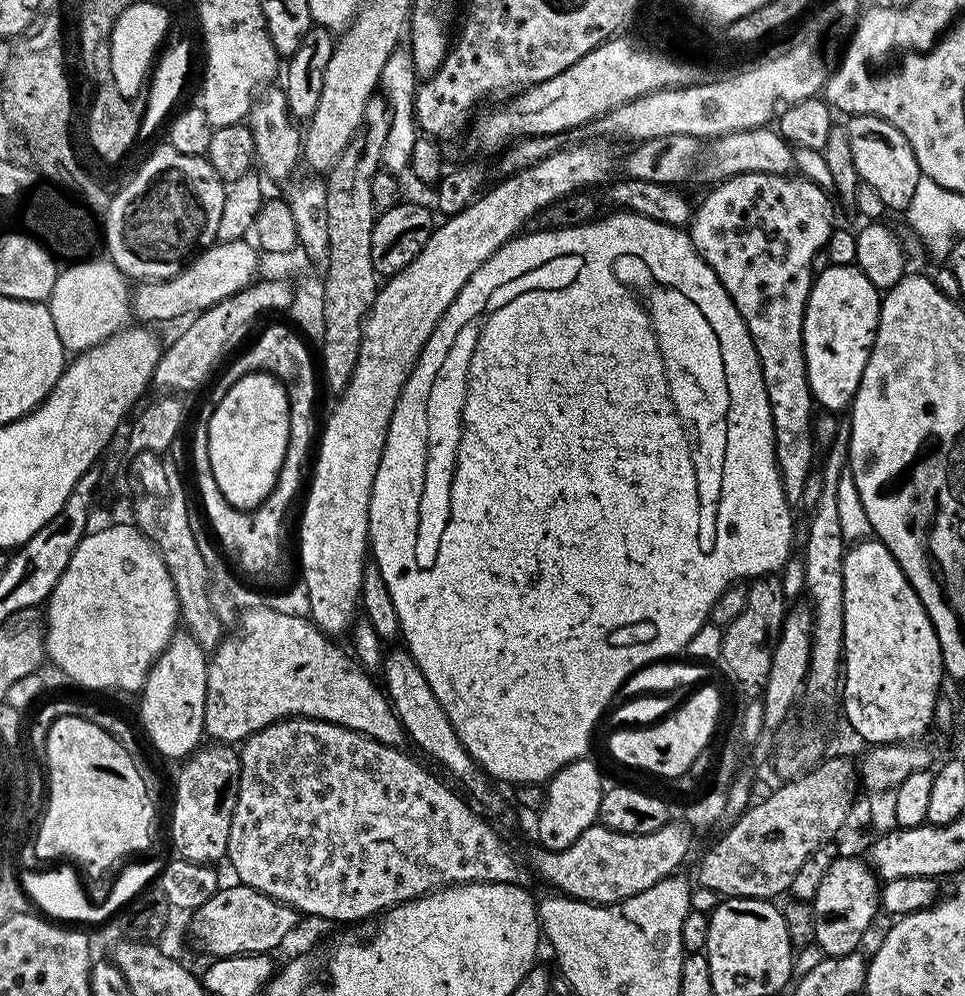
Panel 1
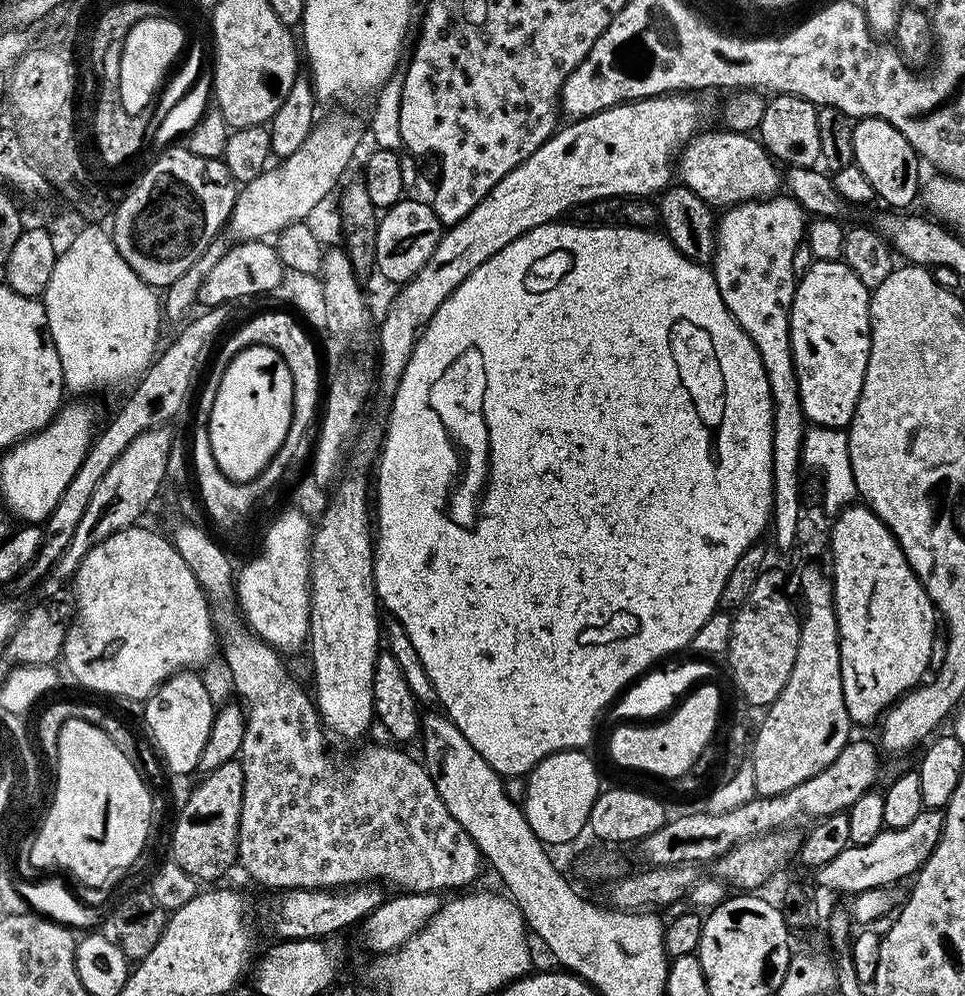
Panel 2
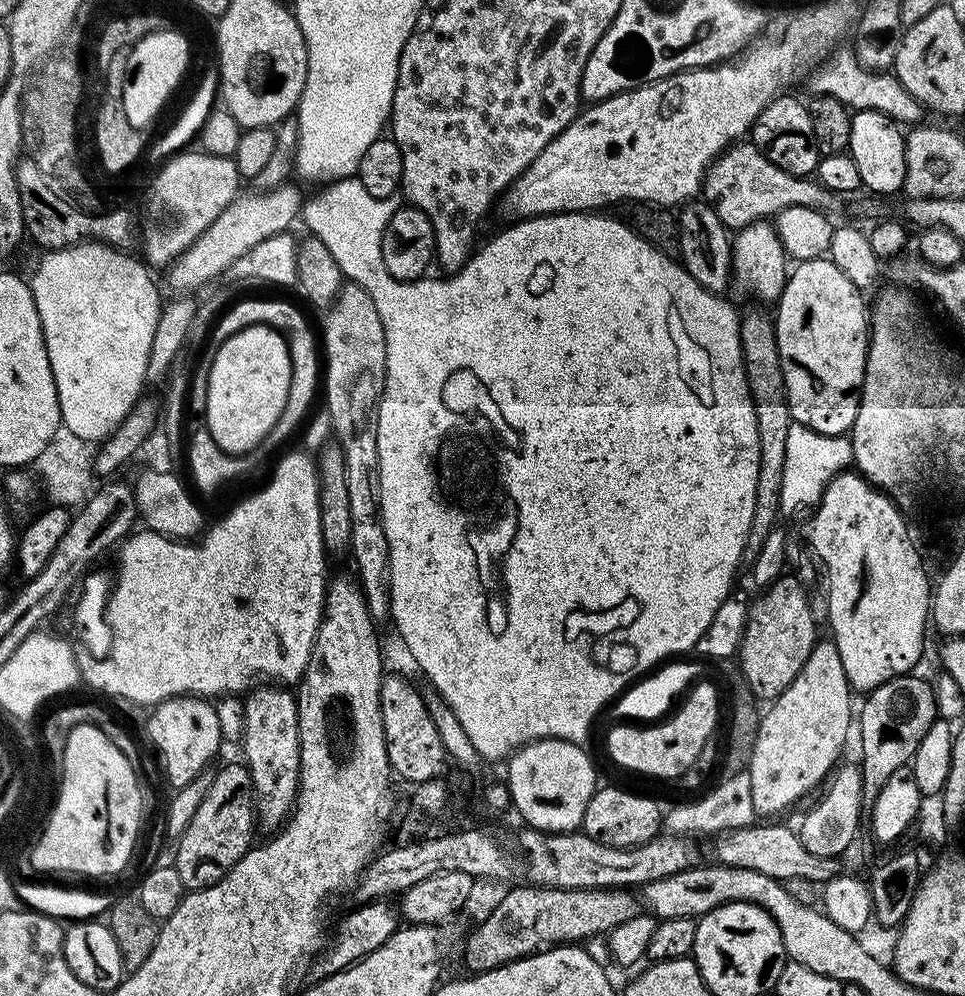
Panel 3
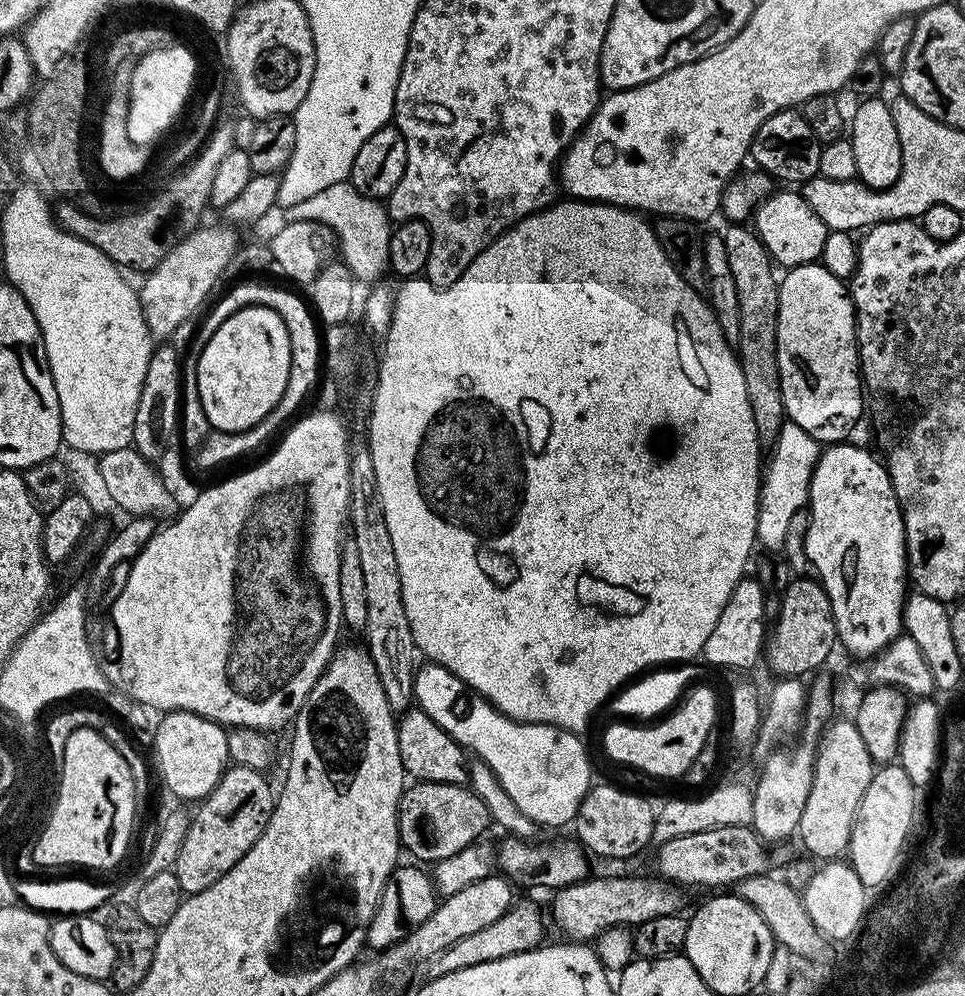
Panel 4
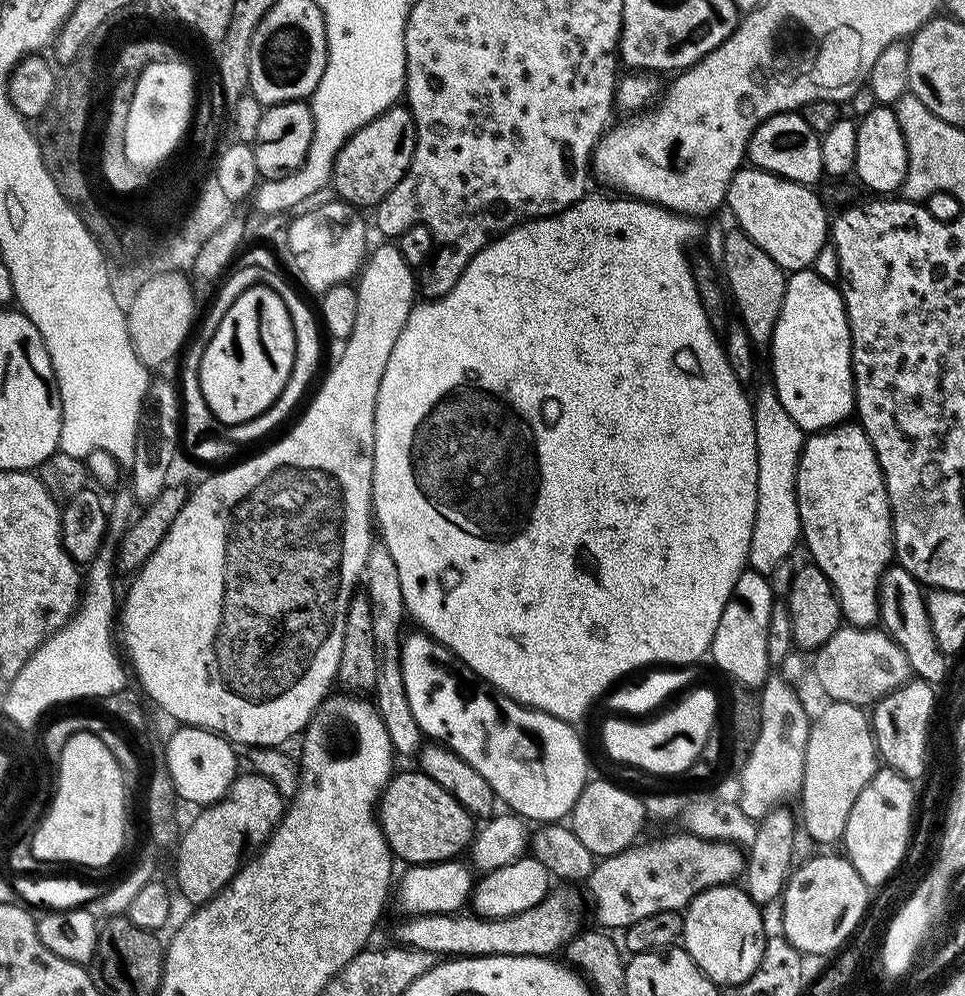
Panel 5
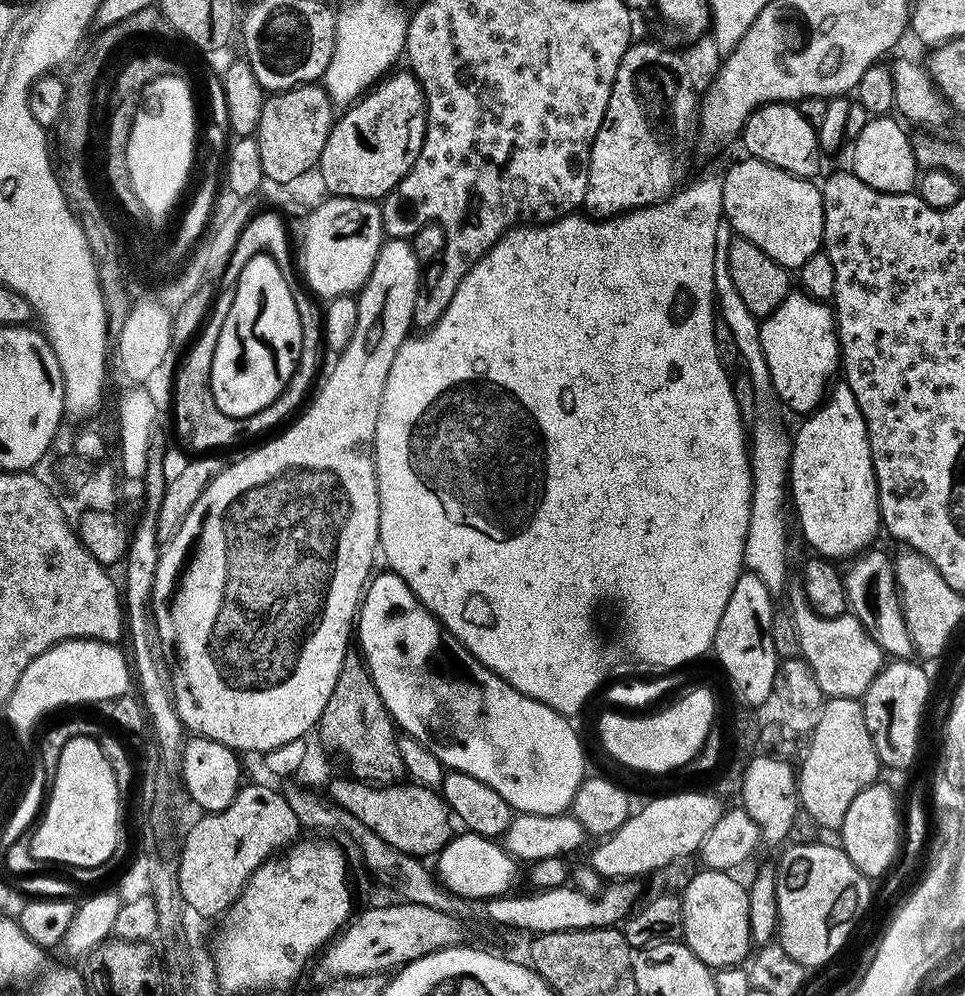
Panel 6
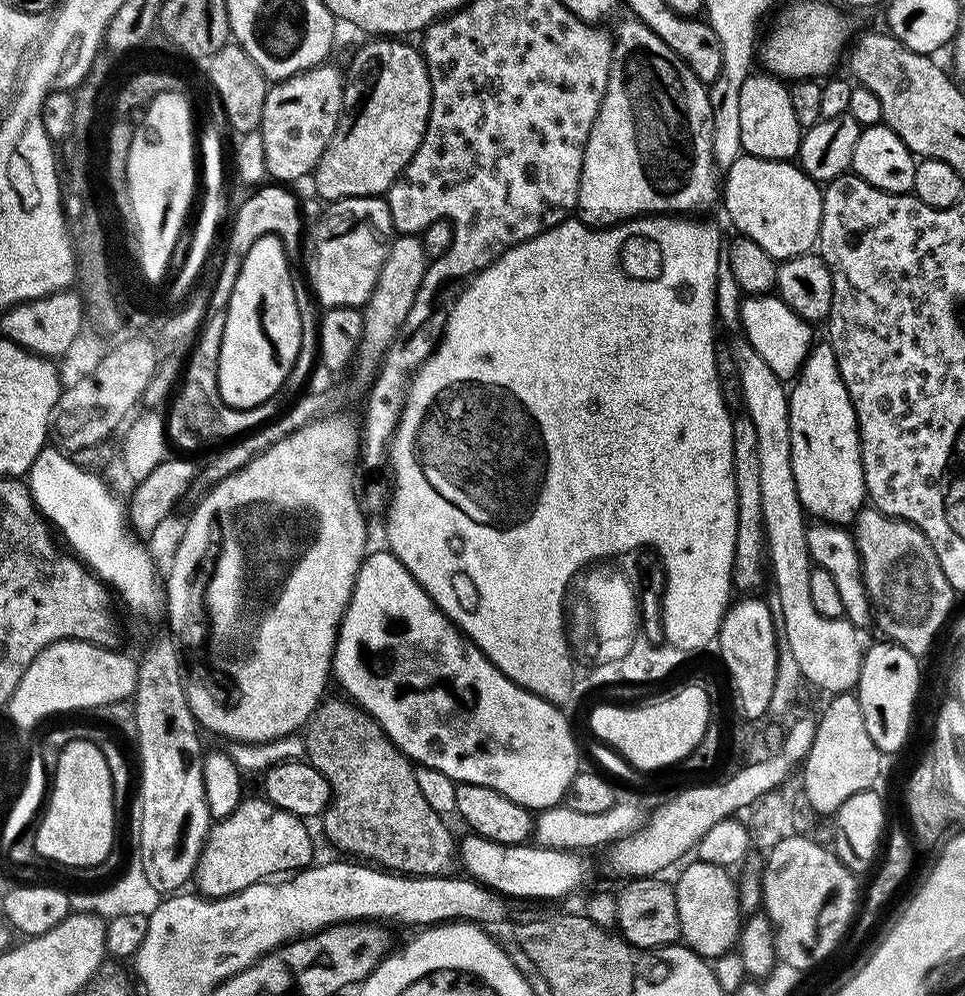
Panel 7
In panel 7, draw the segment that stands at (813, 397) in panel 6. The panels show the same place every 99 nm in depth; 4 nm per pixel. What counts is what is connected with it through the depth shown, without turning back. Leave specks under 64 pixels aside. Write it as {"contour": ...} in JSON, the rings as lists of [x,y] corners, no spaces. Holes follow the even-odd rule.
{"contour":[[[776,294],[749,295],[740,305],[739,327],[744,330],[743,339],[750,342],[758,358],[766,361],[766,366],[770,366],[770,370],[785,382],[795,377],[814,347],[813,325],[794,314],[794,310],[790,310],[790,306],[786,306],[786,302]]]}

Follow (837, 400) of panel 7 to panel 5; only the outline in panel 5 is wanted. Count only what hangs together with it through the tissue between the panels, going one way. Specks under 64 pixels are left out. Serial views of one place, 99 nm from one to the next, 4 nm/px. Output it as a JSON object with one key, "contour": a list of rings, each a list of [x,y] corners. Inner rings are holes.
{"contour":[[[845,422],[838,424],[835,428],[825,428],[824,431],[809,435],[805,439],[797,466],[796,500],[802,529],[802,544],[808,547],[808,552],[812,555],[809,556],[811,563],[818,565],[822,570],[822,574],[826,574],[826,578],[834,586],[836,597],[840,603],[841,617],[853,628],[873,627],[880,618],[880,580],[884,576],[884,571],[890,567],[894,560],[892,550],[892,515],[890,514],[890,502],[886,494],[886,482],[884,481],[882,470],[878,466],[878,458],[874,454],[874,446],[859,423]]]}

